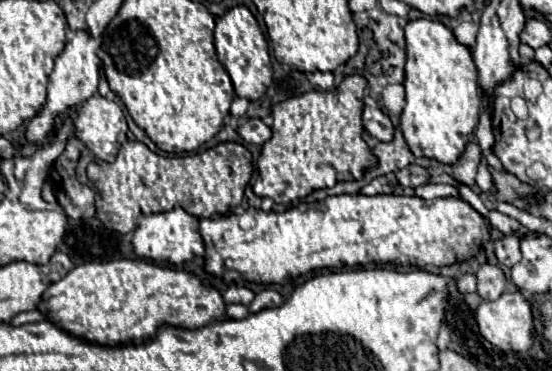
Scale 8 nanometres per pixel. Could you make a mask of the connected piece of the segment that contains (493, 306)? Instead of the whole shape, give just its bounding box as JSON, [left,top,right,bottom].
[477,292,535,352]

